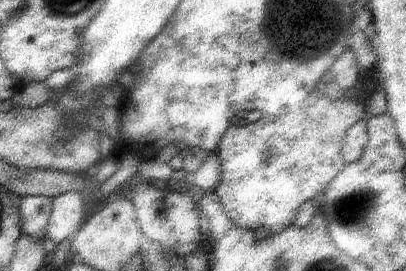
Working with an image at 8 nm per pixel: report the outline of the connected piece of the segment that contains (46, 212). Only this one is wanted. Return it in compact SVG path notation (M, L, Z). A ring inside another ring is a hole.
M25 196L19 204L21 230L35 242L43 242L47 238L47 226L51 218L55 198L49 196Z

